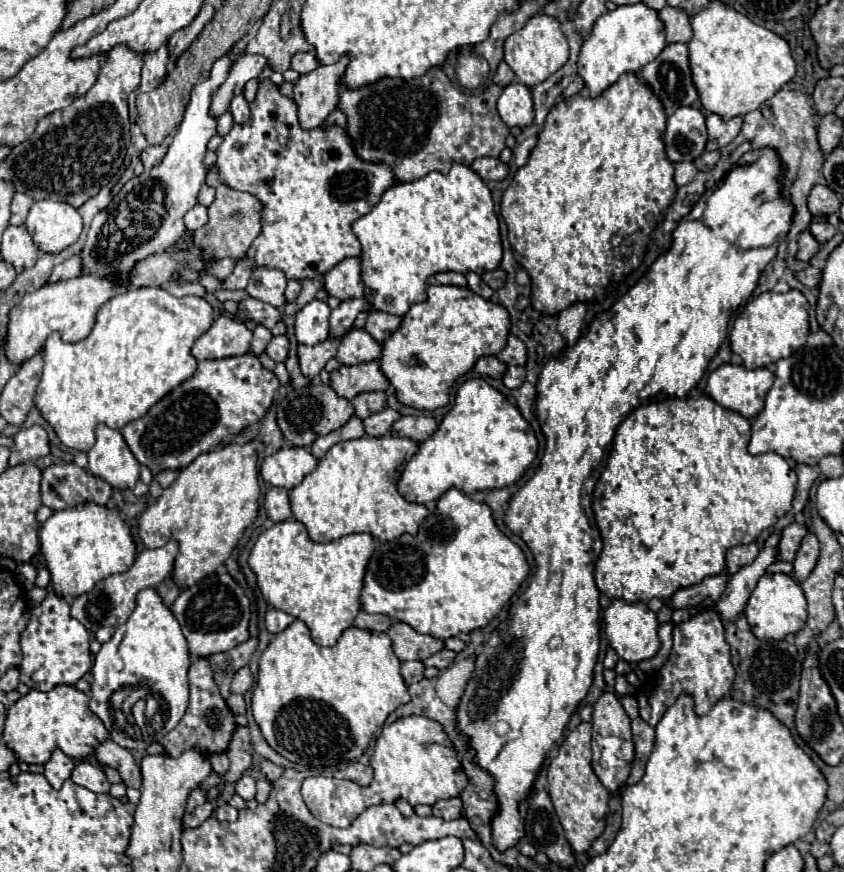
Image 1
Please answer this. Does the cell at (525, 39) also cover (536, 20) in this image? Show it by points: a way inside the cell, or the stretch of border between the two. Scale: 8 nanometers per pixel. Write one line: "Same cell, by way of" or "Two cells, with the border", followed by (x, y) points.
Same cell, by way of (530, 30)

